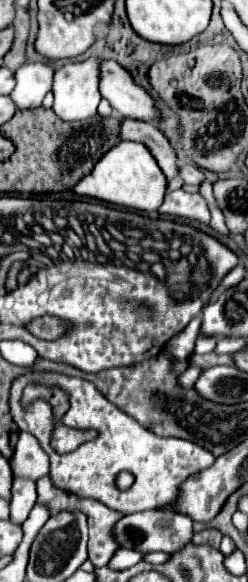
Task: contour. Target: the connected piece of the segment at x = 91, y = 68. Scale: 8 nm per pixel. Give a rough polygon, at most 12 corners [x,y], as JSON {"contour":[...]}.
{"contour":[[99,59],[67,63],[53,77],[63,121],[95,115]]}

